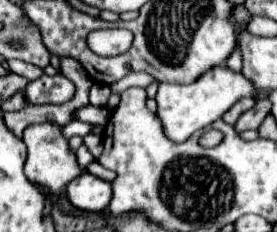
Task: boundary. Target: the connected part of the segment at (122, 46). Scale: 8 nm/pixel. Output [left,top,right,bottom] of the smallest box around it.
[87,29,133,57]

